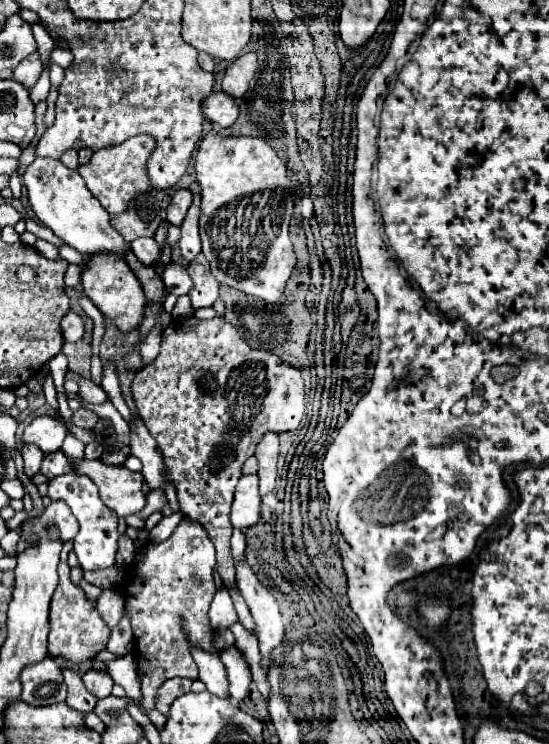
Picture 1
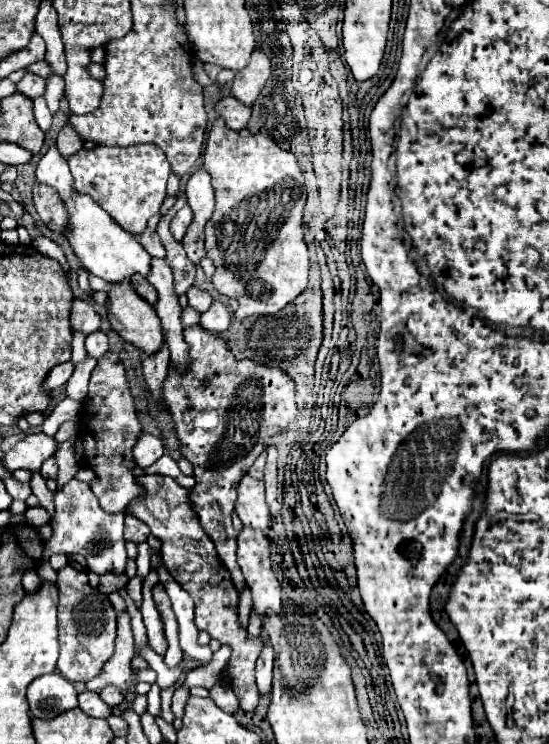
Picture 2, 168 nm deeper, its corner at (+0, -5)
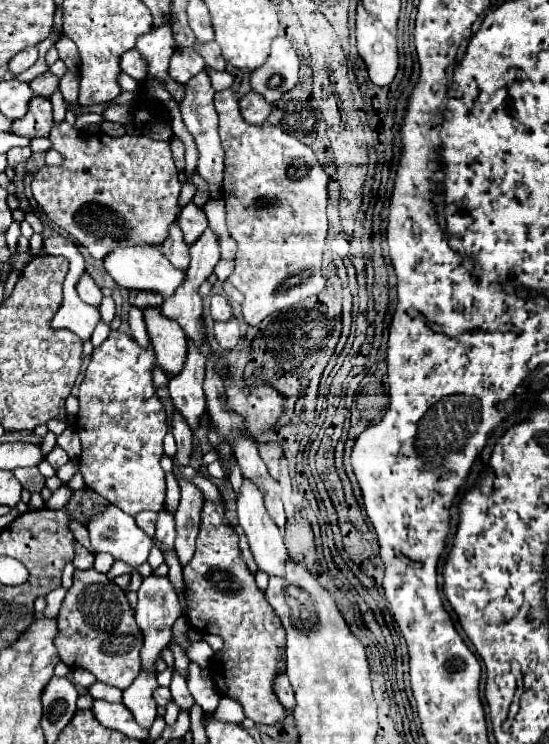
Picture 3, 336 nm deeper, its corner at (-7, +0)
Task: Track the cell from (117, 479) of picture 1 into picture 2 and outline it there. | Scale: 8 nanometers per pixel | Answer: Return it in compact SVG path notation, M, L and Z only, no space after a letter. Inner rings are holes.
M144 475L138 481L142 481L146 487L146 499L130 503L128 513L142 519L152 529L152 535L162 539L162 559L166 567L194 599L196 627L210 633L212 639L218 639L232 649L232 657L226 665L226 677L222 677L222 681L232 687L232 691L240 699L242 711L254 711L260 699L254 681L254 665L264 647L262 635L256 639L248 639L248 631L238 621L238 591L234 591L228 569L222 567L212 539L208 537L208 533L204 533L198 515L192 511L190 489L178 485L178 481L166 475Z

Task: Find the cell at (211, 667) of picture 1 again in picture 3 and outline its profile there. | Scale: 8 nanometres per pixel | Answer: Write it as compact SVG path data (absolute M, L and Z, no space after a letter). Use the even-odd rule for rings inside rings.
M159 512L159 520L157 520L157 532L155 532L155 542L163 544L165 548L173 548L173 540L175 540L175 520L173 514L167 512Z

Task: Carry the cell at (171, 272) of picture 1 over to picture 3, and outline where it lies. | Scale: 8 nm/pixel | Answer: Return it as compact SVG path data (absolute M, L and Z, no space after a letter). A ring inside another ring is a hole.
M213 294L213 298L211 298L211 318L213 320L227 320L231 316L233 316L231 302L221 294Z

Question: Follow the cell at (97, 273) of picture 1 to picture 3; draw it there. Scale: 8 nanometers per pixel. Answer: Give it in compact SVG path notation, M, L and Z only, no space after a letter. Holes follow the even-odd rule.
M145 308L143 318L157 364L171 376L179 374L187 354L187 336L183 334L183 328L175 320L165 318L159 308Z

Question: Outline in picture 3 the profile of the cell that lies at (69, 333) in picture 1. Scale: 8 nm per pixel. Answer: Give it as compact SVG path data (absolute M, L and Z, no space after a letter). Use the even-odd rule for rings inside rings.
M83 274L83 278L79 280L79 284L77 284L77 294L79 294L79 298L81 298L83 302L87 302L87 304L91 304L91 306L95 306L95 308L99 308L101 298L103 298L99 286L97 286L97 284L93 282L93 278L87 276L87 274Z

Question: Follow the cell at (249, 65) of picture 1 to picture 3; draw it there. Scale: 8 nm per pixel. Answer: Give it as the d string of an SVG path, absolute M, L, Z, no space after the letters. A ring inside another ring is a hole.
M275 38L267 62L251 72L251 90L261 94L267 102L275 102L283 92L291 90L299 80L297 50L285 38Z

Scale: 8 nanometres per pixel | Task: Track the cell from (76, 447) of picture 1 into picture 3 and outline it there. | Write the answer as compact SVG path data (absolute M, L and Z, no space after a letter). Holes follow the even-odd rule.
M63 482L61 484L61 488L59 490L55 490L53 494L51 494L51 498L47 500L47 508L49 510L59 510L59 508L65 508L67 506L67 502L71 500L71 496L73 496L73 490L69 488L69 484L67 482Z

